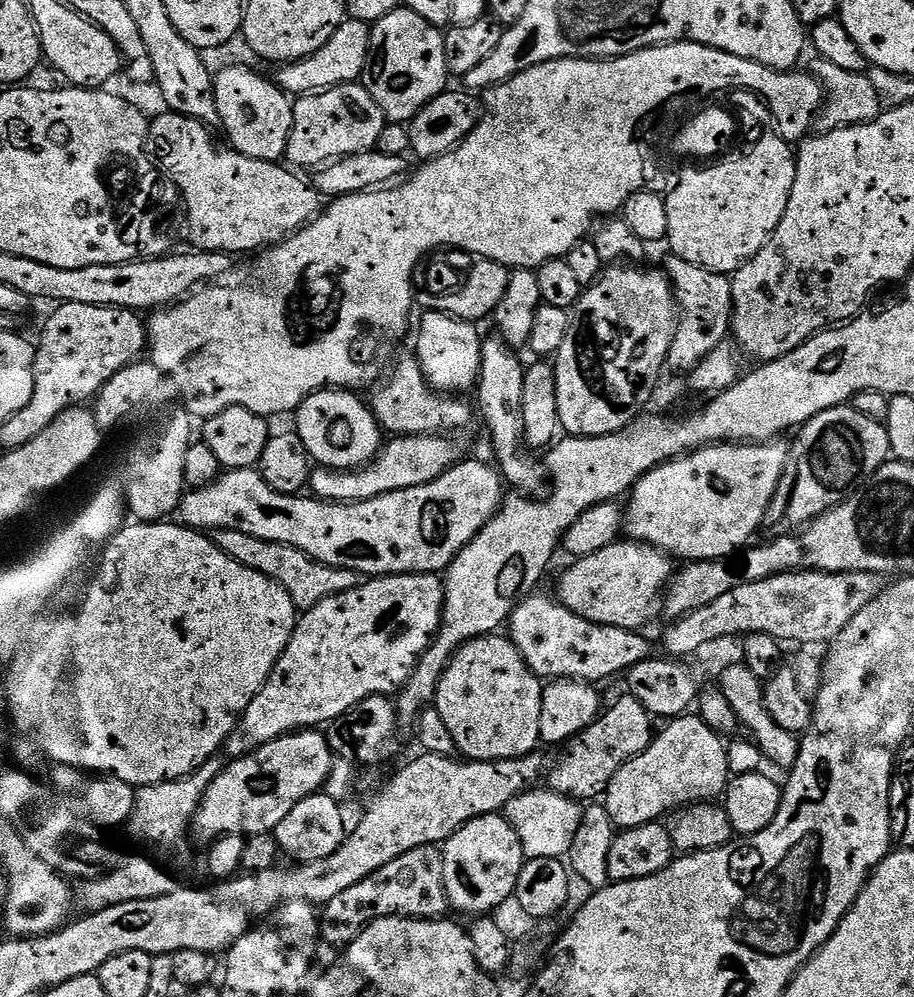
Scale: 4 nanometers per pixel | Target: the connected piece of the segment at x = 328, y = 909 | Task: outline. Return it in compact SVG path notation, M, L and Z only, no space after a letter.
M437 845L418 846L398 858L394 858L394 862L386 862L386 866L382 866L366 878L362 878L362 882L350 886L350 890L342 890L342 894L330 898L330 902L323 905L320 916L321 941L316 946L316 959L310 969L311 975L313 977L321 976L326 968L331 968L333 964L337 963L342 950L352 944L354 938L358 938L358 934L362 934L366 925L373 924L376 920L381 920L387 916L411 916L422 920L435 920L443 917L447 913L444 911L449 911L450 908L442 878L443 857L444 853Z

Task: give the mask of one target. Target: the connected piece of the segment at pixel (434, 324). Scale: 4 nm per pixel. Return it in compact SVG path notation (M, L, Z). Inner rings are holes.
M425 311L420 320L420 329L416 332L416 349L414 355L420 364L420 369L428 380L431 388L440 394L471 393L480 378L480 363L482 362L482 335L475 323L459 320L445 312Z

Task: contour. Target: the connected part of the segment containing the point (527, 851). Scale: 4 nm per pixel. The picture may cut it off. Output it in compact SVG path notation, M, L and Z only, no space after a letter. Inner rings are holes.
M540 787L525 789L524 793L510 800L502 812L519 834L525 859L552 857L563 859L570 853L576 832L582 822L584 808L577 800L560 795L547 787Z

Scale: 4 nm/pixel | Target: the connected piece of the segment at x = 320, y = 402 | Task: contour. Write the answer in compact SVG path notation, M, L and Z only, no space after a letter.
M329 386L319 392L313 392L300 403L294 413L294 430L306 442L306 450L311 454L313 461L321 468L334 468L337 470L351 470L362 468L369 464L382 447L382 429L371 407L359 400L357 393L352 390L341 390L335 386Z

